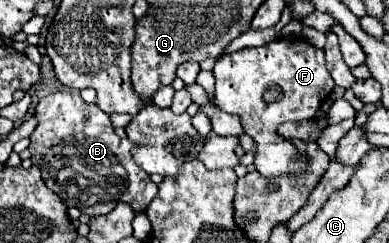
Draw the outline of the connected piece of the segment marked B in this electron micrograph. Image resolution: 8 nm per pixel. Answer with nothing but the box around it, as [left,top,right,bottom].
[31,91,157,217]

